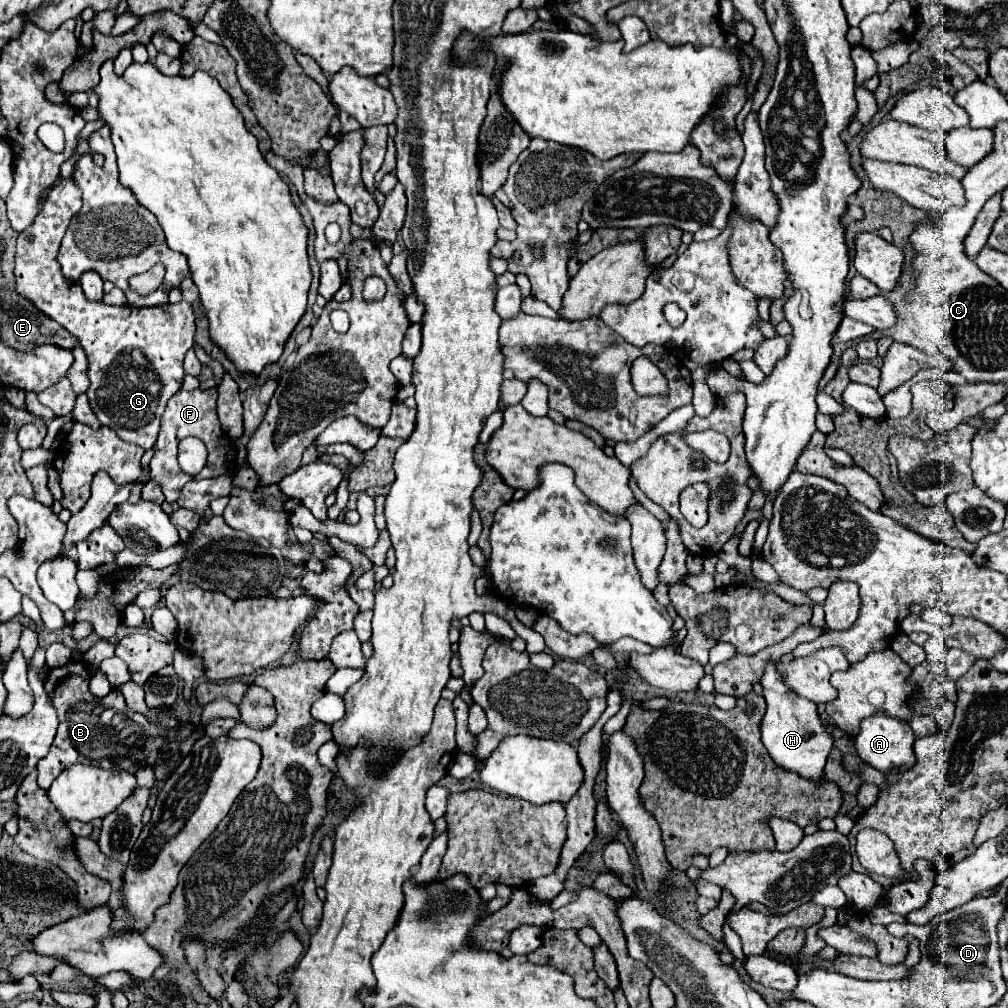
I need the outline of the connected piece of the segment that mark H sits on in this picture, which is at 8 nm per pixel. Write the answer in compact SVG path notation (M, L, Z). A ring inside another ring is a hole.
M775 660L767 662L759 684L763 686L763 698L767 700L767 712L761 722L763 746L767 748L775 764L779 764L781 768L789 772L797 772L799 776L809 778L809 780L821 780L825 760L835 740L831 732L823 726L817 712L817 704L795 696L795 692L783 682L783 676L779 674Z

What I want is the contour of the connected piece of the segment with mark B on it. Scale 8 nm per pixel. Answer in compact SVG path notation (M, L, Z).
M75 660L63 668L53 668L47 672L45 690L57 710L59 730L47 758L37 764L39 786L43 790L49 790L57 774L71 764L87 764L103 770L129 770L131 774L143 766L153 766L161 754L161 748L167 744L163 732L179 726L179 720L171 708L161 708L157 722L151 724L145 716L129 710L125 698L117 690L105 698L95 698L89 692L89 678L91 674L87 666Z

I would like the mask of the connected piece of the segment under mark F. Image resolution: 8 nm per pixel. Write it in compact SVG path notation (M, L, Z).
M211 388L211 390L191 390L191 392L177 392L165 412L163 412L163 418L161 418L161 430L159 430L159 438L157 438L157 444L155 444L155 454L151 458L151 478L153 482L157 482L163 490L163 496L169 504L173 504L177 498L179 498L179 492L181 488L193 478L189 474L185 474L181 468L179 468L179 462L177 462L177 444L181 438L185 436L197 436L199 440L203 440L203 444L207 446L209 450L209 458L207 458L207 464L205 468L197 474L197 478L213 478L213 476L221 476L225 472L231 470L231 464L227 460L227 452L231 448L231 440L229 436L223 432L221 424L219 424L219 418L217 418L217 390Z

